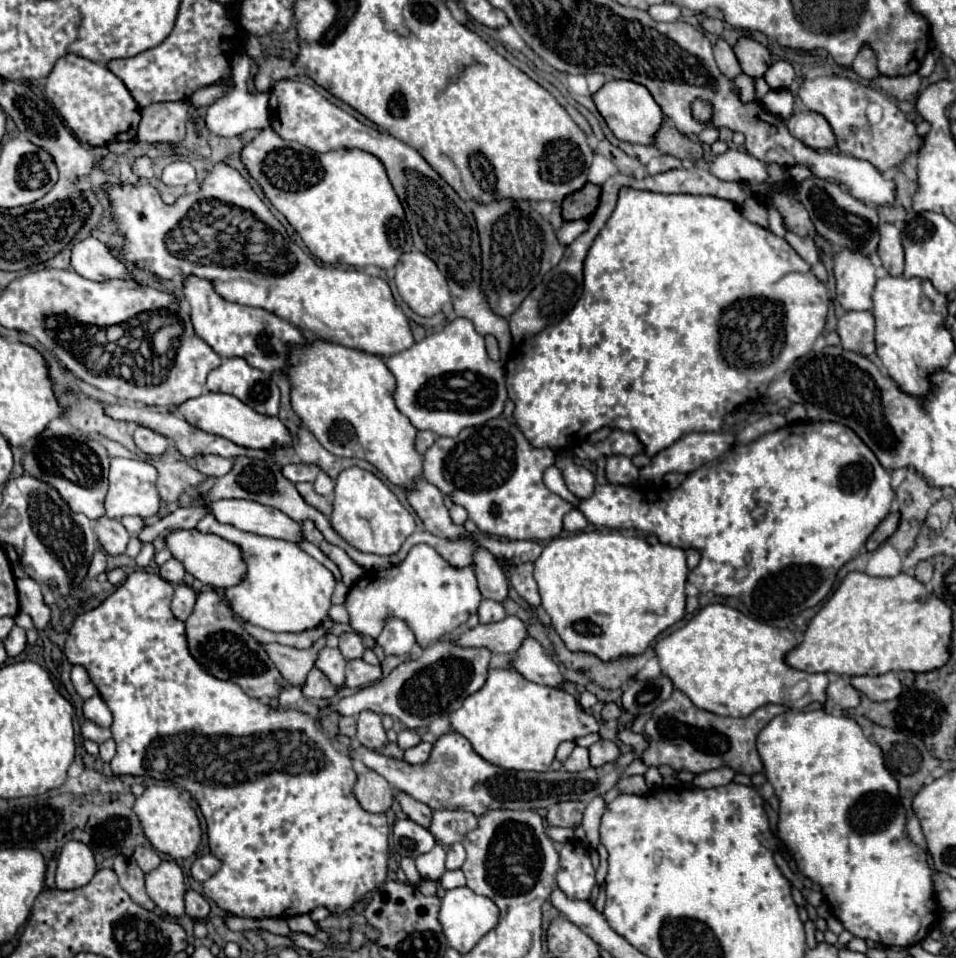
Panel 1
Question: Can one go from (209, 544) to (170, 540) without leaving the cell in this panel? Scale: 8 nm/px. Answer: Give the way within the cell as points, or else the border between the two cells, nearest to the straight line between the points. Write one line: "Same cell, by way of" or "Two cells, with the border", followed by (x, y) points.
Same cell, by way of (190, 548)

